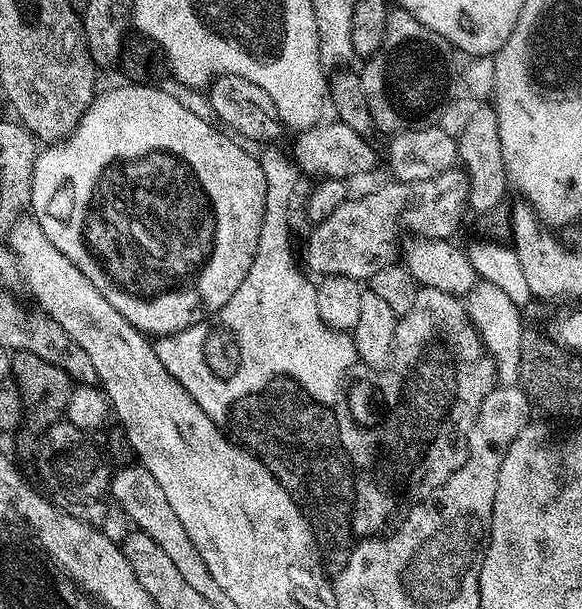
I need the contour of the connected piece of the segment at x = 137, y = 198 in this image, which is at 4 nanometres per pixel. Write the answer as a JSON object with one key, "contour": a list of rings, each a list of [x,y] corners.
{"contour":[[[121,84],[107,93],[99,92],[95,96],[94,102],[88,107],[88,111],[84,111],[80,123],[65,141],[47,144],[46,149],[39,152],[34,161],[29,208],[34,220],[40,223],[44,235],[52,239],[52,247],[56,247],[60,255],[68,258],[86,276],[88,283],[92,283],[92,287],[96,287],[96,291],[100,291],[100,295],[104,295],[104,299],[108,299],[108,303],[112,303],[112,307],[116,307],[116,311],[120,311],[120,315],[128,319],[128,323],[132,323],[144,334],[159,338],[184,331],[193,325],[202,325],[205,317],[210,317],[213,313],[221,314],[228,299],[232,299],[236,287],[244,283],[248,267],[252,267],[256,247],[260,243],[260,223],[264,223],[264,171],[261,160],[257,156],[253,157],[245,149],[245,144],[239,143],[217,124],[209,125],[200,114],[193,113],[184,102],[165,93],[162,87]]]}

